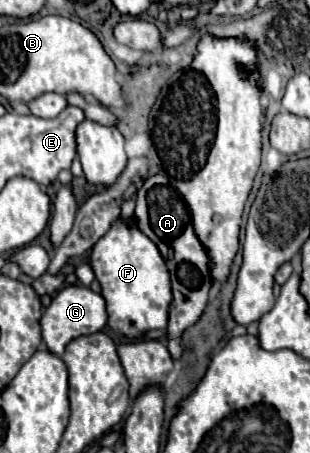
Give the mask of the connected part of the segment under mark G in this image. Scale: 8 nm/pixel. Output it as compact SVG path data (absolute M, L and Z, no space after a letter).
M65 286L55 294L51 306L45 308L41 316L43 344L49 352L61 356L65 346L73 338L79 338L83 334L95 334L105 326L105 322L107 322L107 312L105 312L105 300L101 294L95 294L83 286Z

